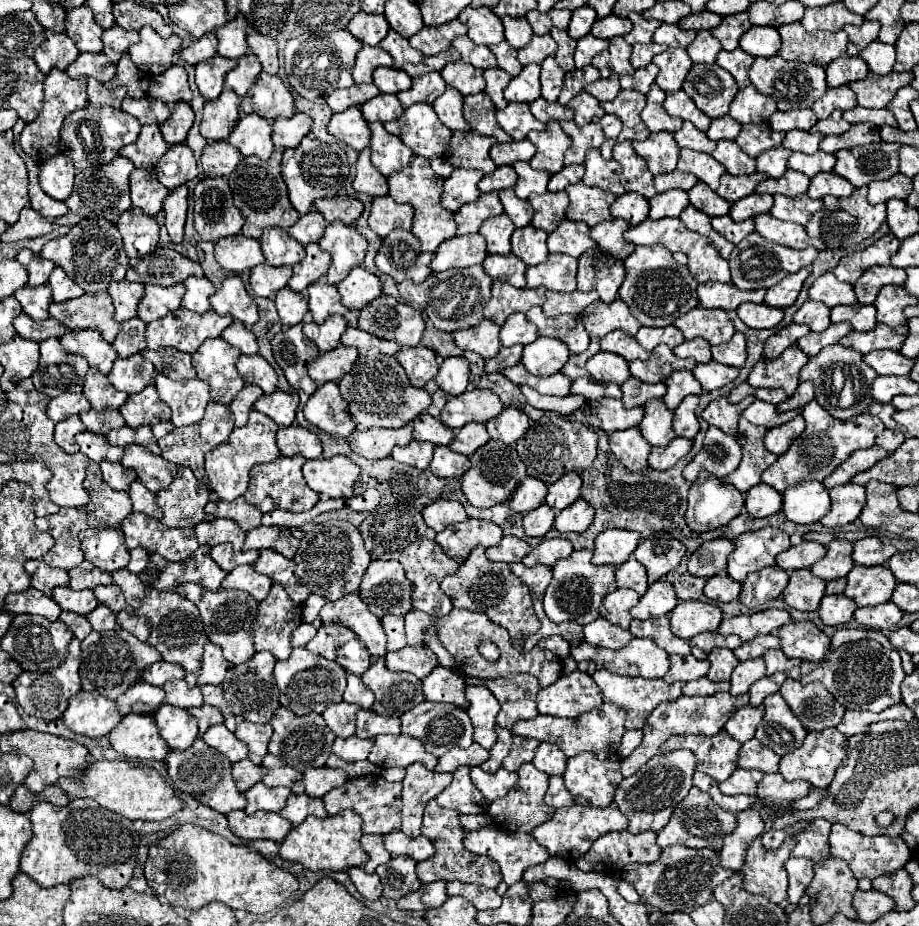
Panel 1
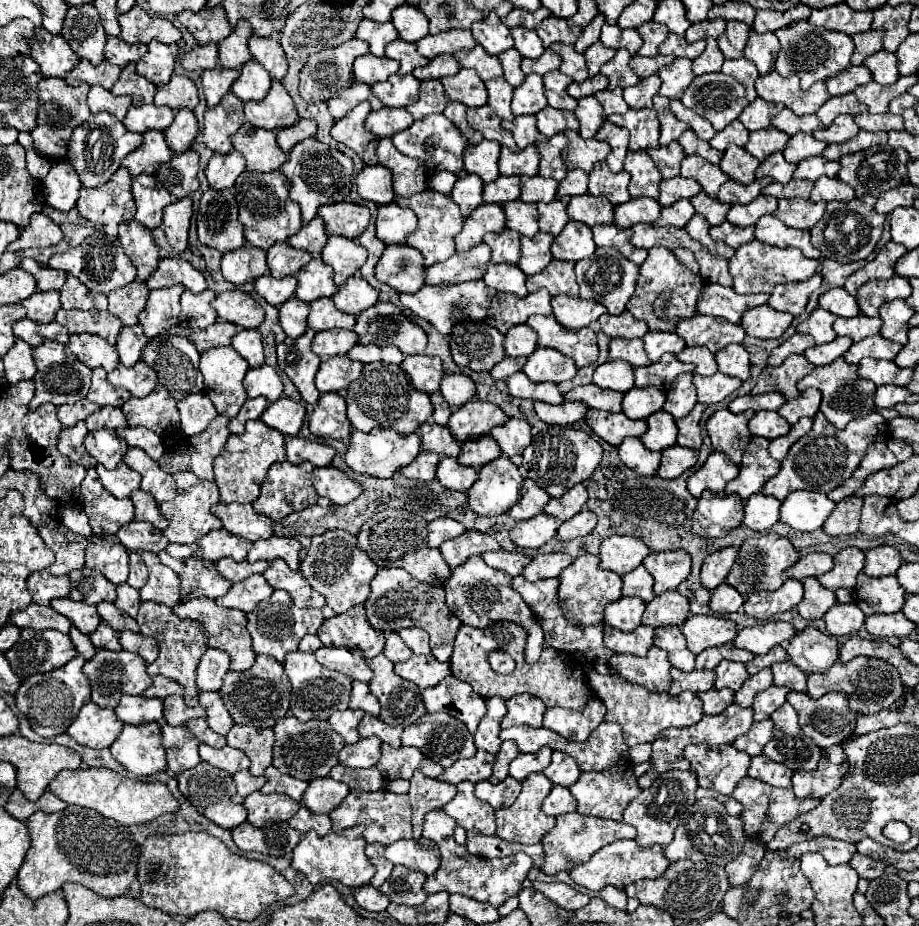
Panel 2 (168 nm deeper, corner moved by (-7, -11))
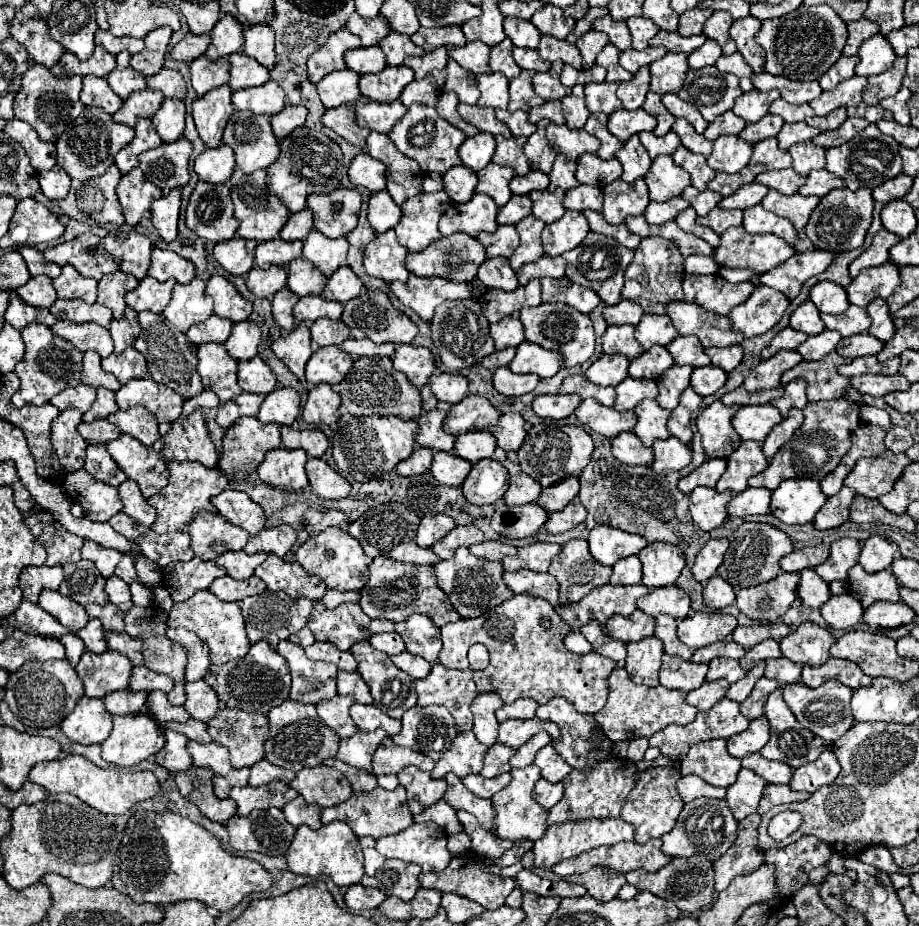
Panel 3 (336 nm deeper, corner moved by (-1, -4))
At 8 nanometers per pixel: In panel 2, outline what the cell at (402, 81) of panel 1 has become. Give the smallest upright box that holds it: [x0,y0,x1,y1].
[372,75,420,107]

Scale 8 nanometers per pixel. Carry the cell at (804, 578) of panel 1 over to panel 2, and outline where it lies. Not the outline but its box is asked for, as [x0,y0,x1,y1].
[798,577,836,619]

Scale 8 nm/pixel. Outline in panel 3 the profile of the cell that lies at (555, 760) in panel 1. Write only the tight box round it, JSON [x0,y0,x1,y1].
[534,744,572,784]

